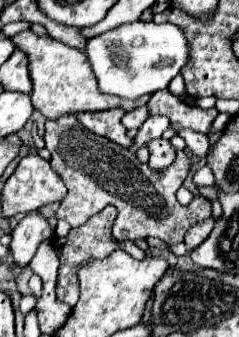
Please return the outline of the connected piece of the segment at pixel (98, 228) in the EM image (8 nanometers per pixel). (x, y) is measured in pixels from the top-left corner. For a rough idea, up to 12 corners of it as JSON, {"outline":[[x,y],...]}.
{"outline":[[106,206],[66,238],[54,238],[60,260],[58,300],[78,302],[78,270],[86,260],[124,250],[134,242],[112,238],[116,208]]}

